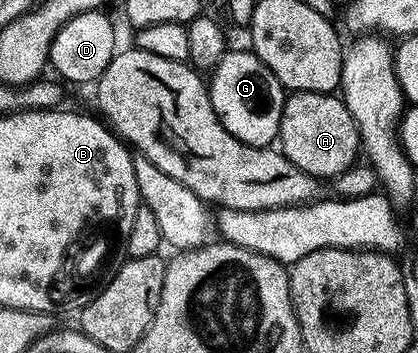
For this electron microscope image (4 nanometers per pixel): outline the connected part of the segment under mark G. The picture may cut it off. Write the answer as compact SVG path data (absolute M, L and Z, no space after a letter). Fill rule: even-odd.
M241 49L234 53L233 50L226 51L218 65L211 70L207 84L211 107L215 107L219 123L223 123L223 127L227 127L235 139L260 149L272 146L278 140L287 90L256 53L244 53Z

